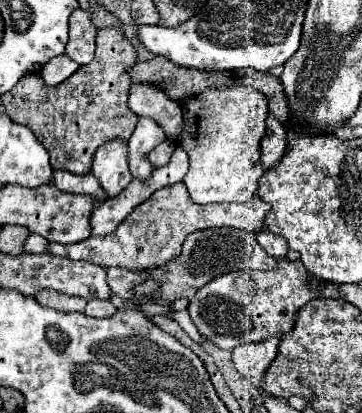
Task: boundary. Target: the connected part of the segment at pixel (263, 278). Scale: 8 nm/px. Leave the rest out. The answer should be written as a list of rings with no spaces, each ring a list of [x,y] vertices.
[[[281,258],[275,270],[239,270],[223,274],[205,284],[189,302],[189,314],[199,332],[223,350],[233,350],[239,344],[261,342],[267,336],[283,336],[291,332],[295,324],[295,312],[315,296],[341,298],[339,288],[333,282],[325,282],[323,290],[311,290],[307,286],[307,270],[301,260]]]

